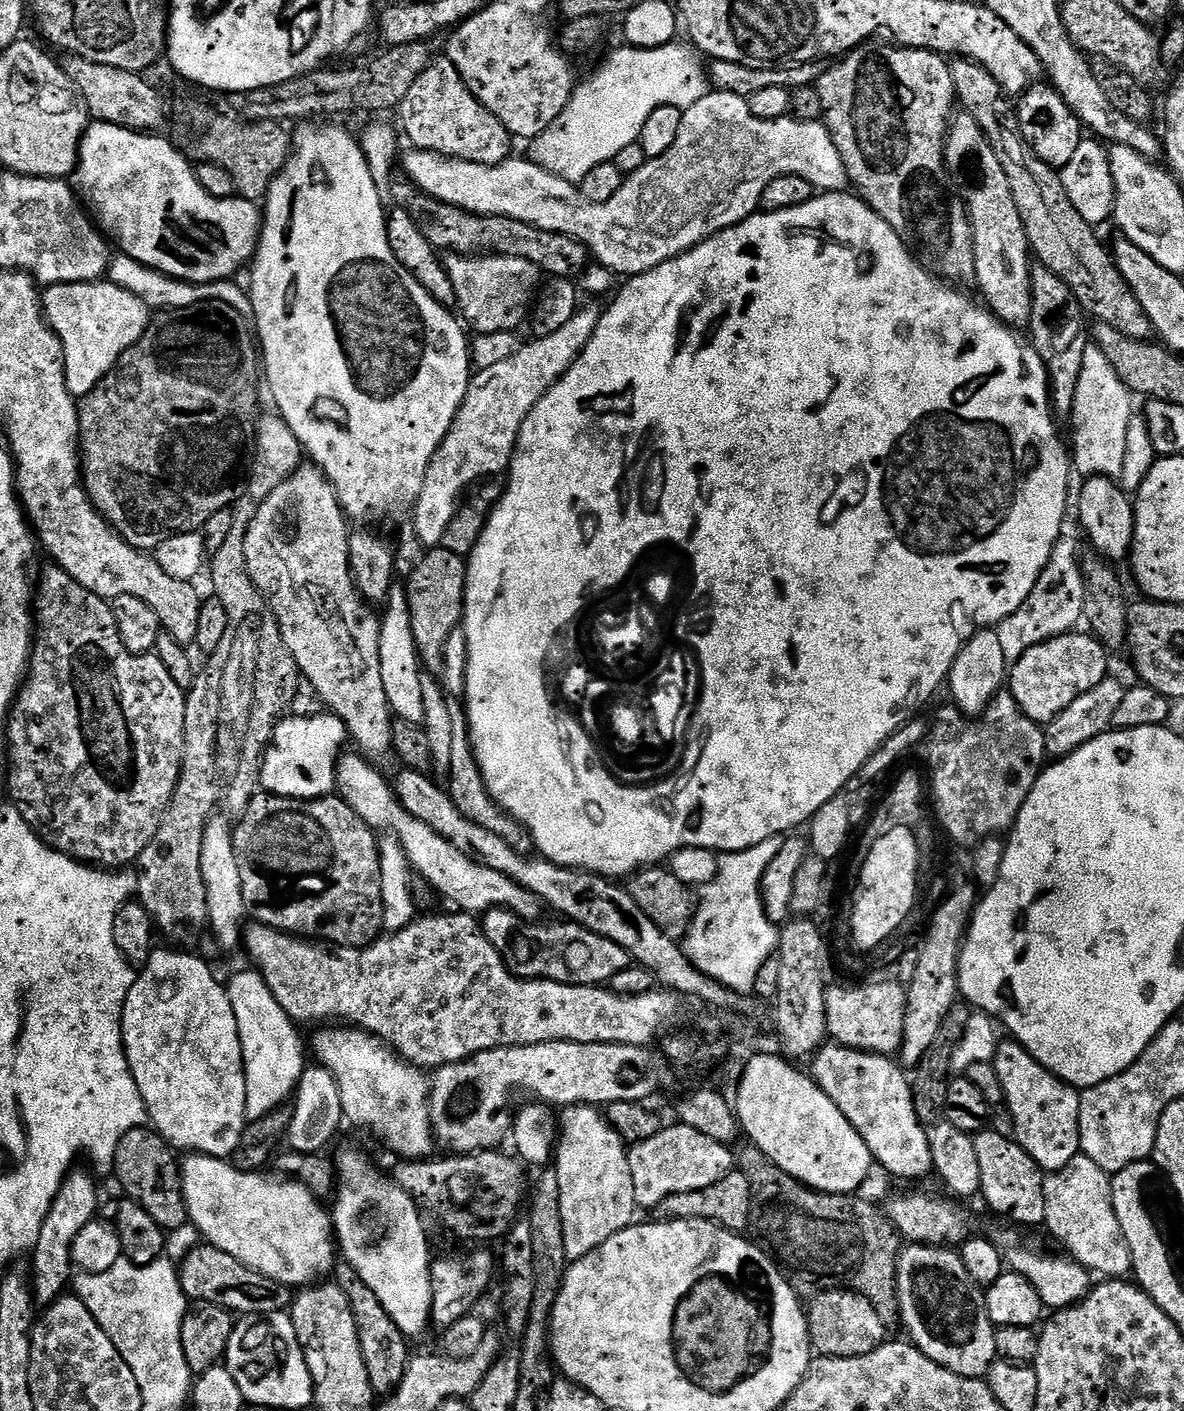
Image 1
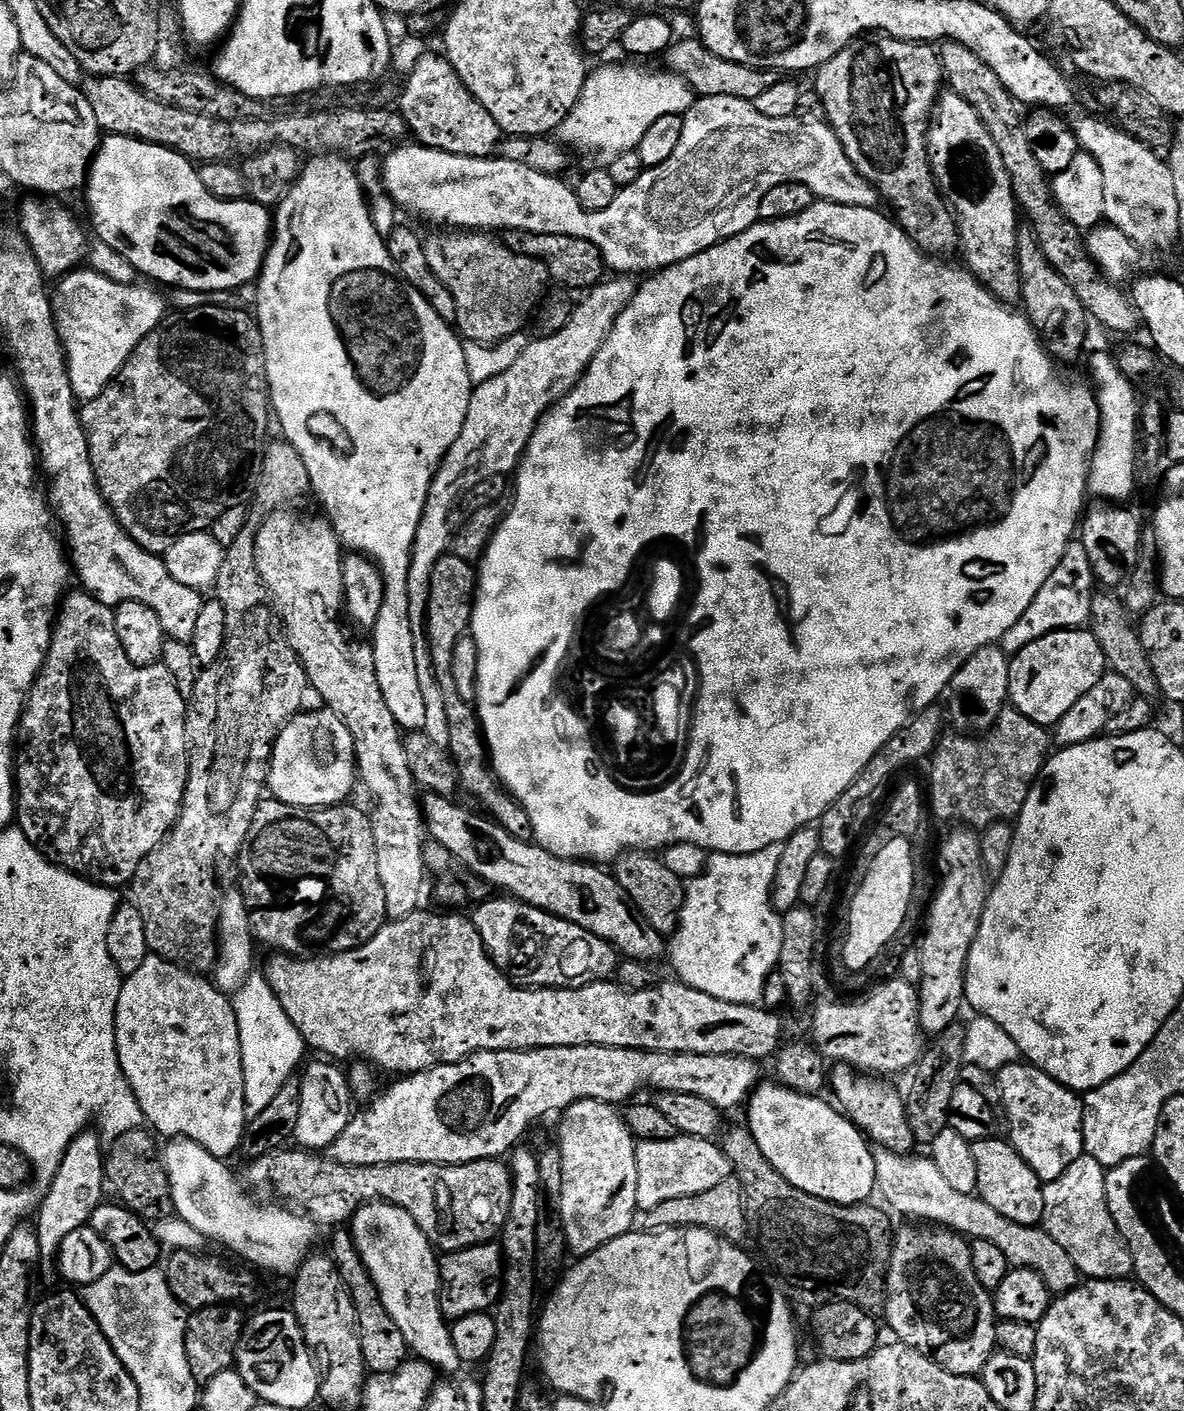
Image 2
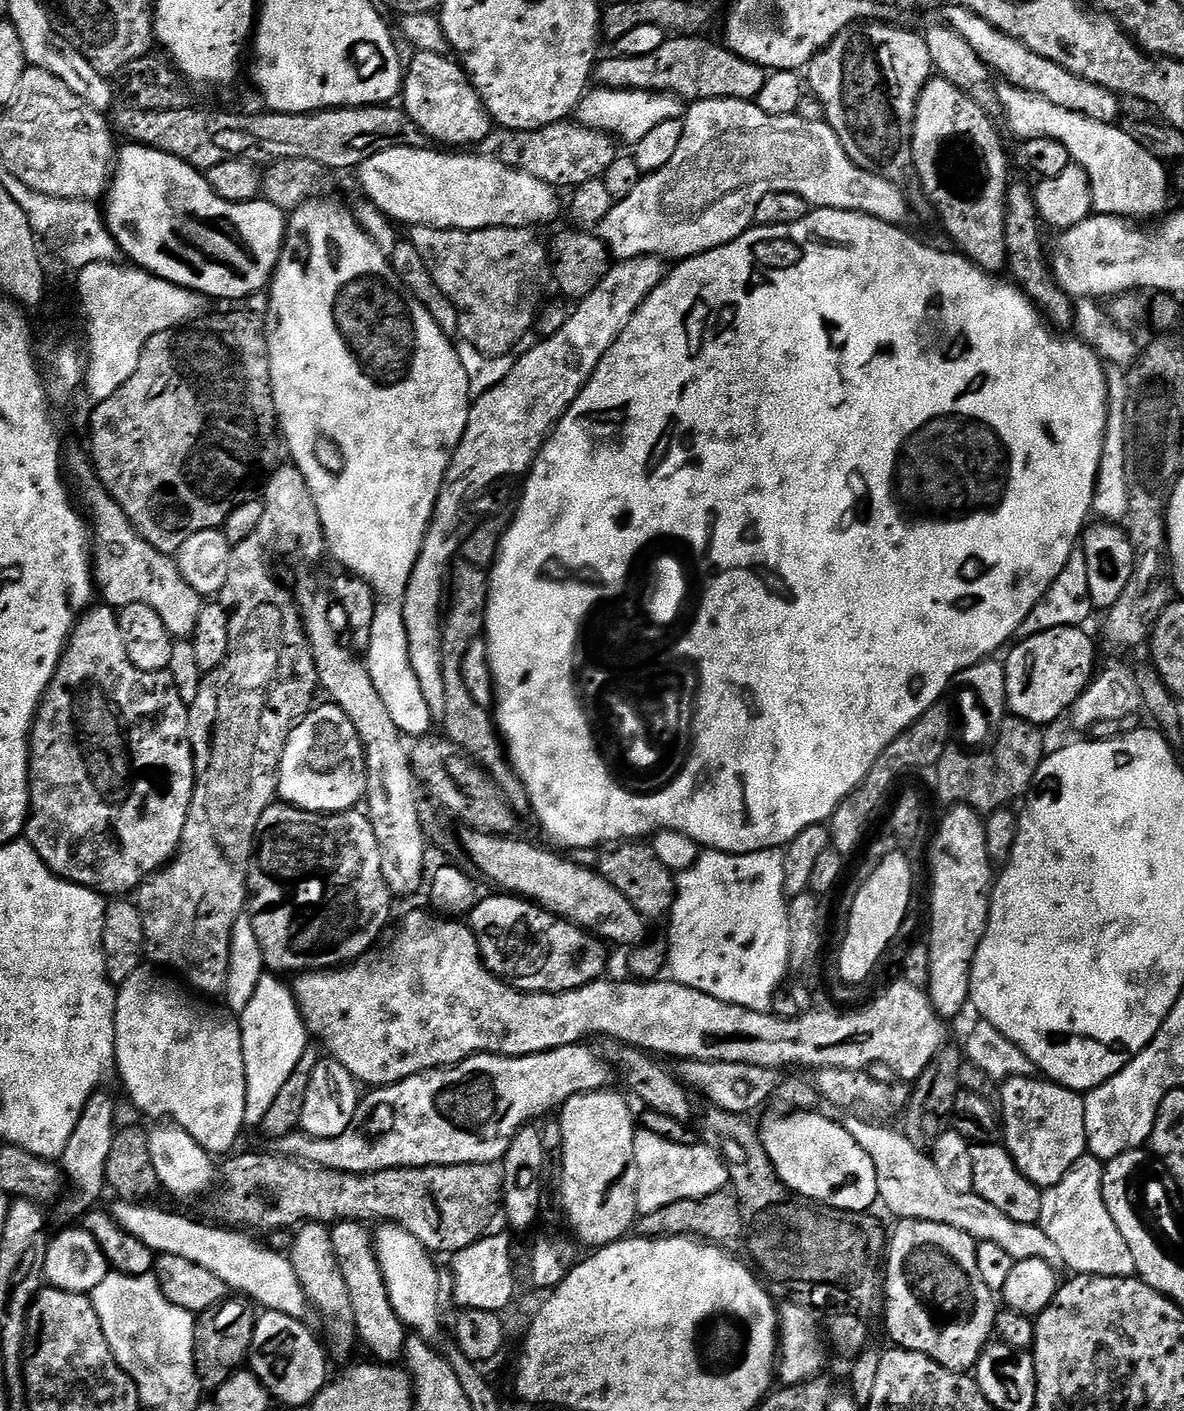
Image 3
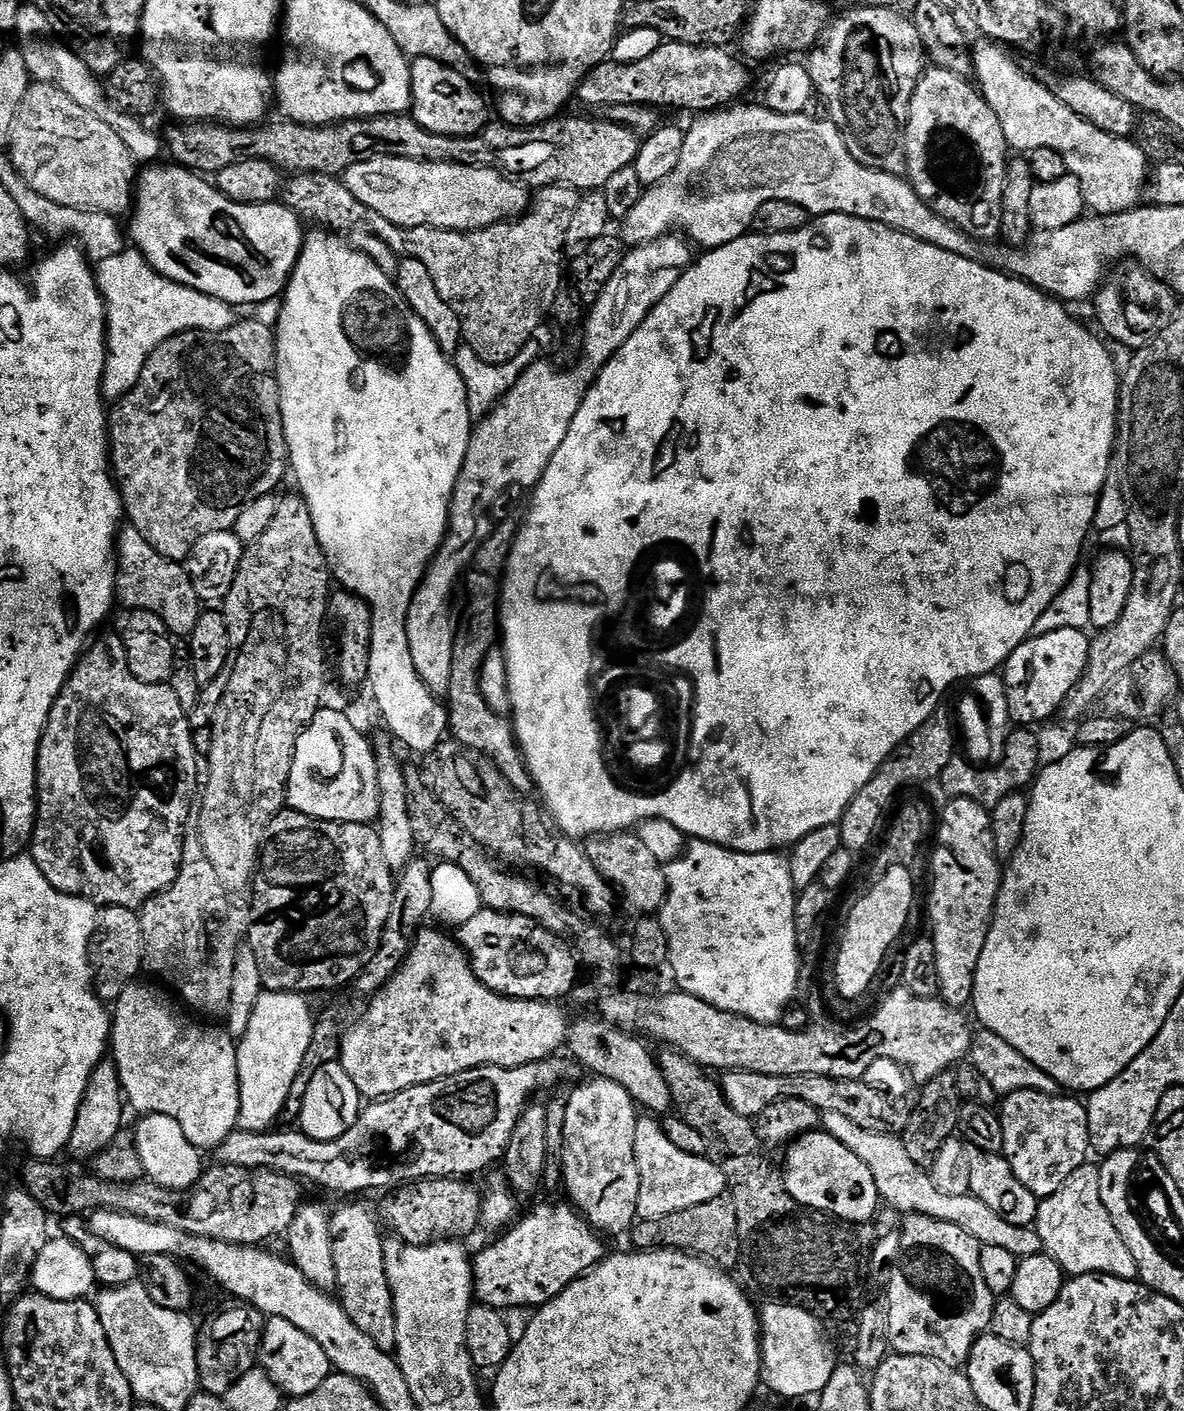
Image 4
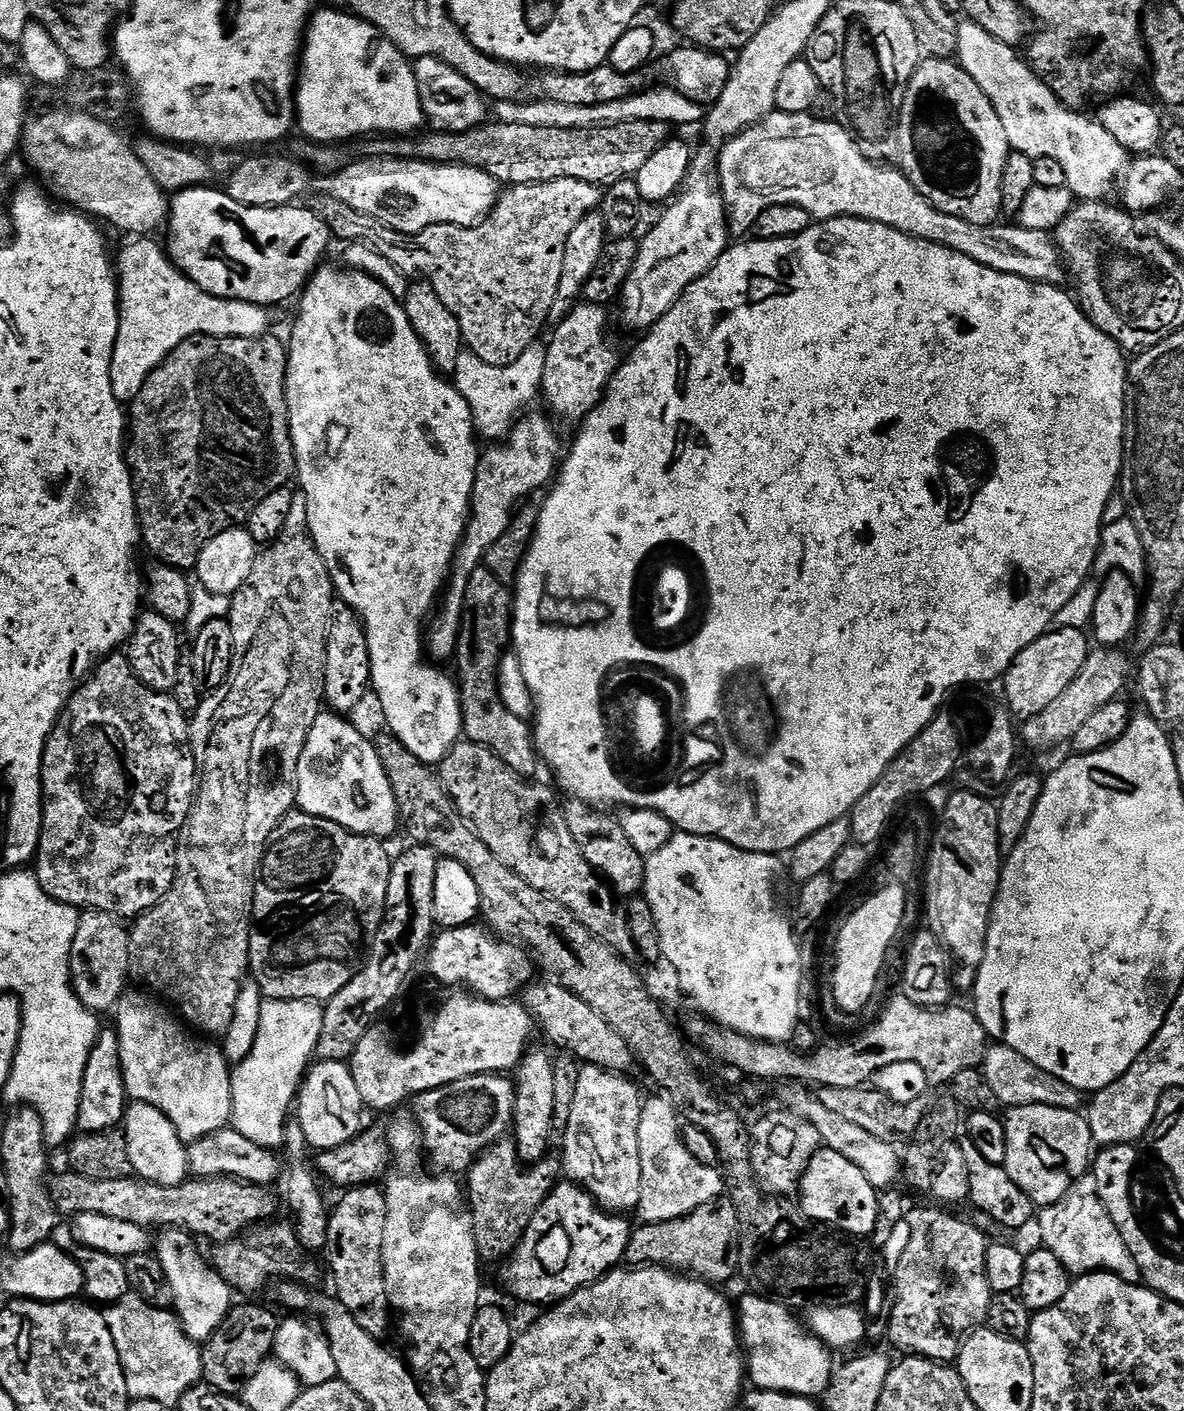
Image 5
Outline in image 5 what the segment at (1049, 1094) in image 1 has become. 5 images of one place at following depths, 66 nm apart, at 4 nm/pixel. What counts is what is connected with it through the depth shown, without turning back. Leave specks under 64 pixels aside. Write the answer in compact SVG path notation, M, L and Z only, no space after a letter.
M1035 1104L1007 1109L1003 1121L1006 1130L1006 1158L1002 1167L1032 1199L1033 1205L1047 1206L1058 1202L1076 1180L1089 1175L1094 1159L1094 1141L1087 1115L1077 1110Z

